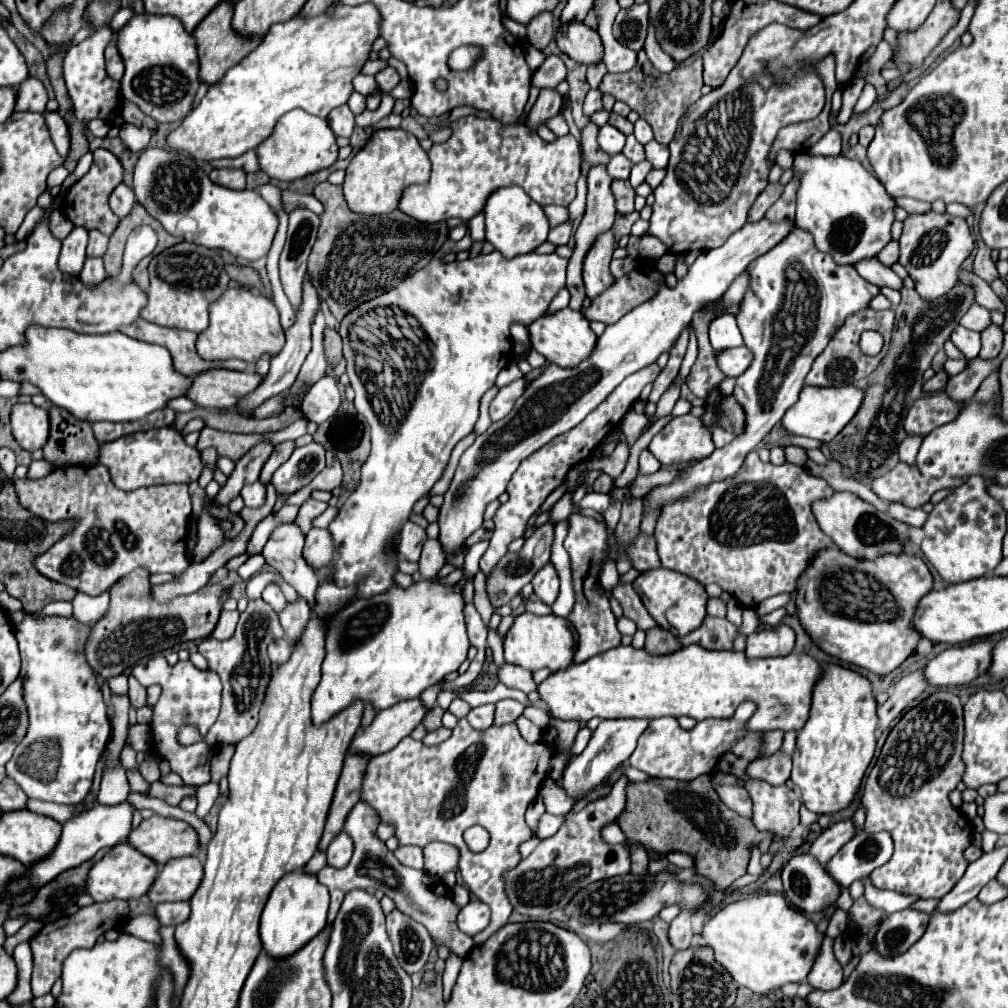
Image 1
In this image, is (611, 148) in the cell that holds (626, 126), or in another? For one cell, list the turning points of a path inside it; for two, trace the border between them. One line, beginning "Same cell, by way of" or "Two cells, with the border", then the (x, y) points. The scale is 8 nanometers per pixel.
Two cells, with the border (609, 123), (611, 124), (611, 126), (617, 128), (617, 130), (623, 132), (623, 134), (626, 134), (626, 136)

